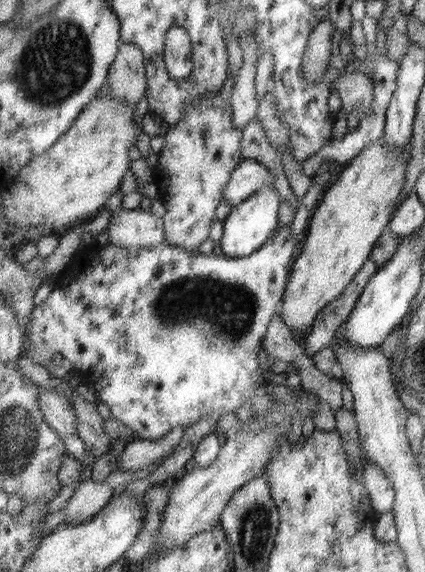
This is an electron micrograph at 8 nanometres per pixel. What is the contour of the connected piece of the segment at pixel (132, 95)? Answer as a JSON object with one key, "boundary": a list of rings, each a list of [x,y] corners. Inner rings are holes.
{"boundary":[[[120,43],[118,56],[108,70],[111,96],[125,104],[138,104],[147,94],[147,60],[137,44]]]}

